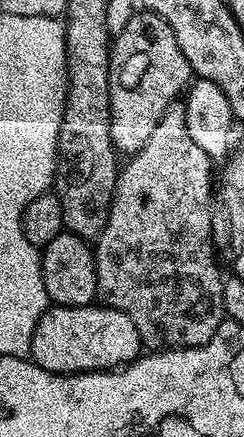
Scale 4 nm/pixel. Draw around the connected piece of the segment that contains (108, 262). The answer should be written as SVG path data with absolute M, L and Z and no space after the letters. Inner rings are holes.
M173 102L165 110L161 122L153 130L149 142L132 155L131 160L119 169L119 177L115 179L115 193L109 210L109 218L103 227L103 233L94 241L93 251L95 253L95 265L97 266L97 290L95 295L98 303L108 307L121 310L133 318L133 326L137 326L142 347L147 350L166 350L168 348L199 348L205 342L209 342L222 329L225 319L223 311L223 281L224 273L219 273L215 265L215 248L211 245L211 168L213 162L193 138L189 138L189 130L185 126L185 110L183 104Z

